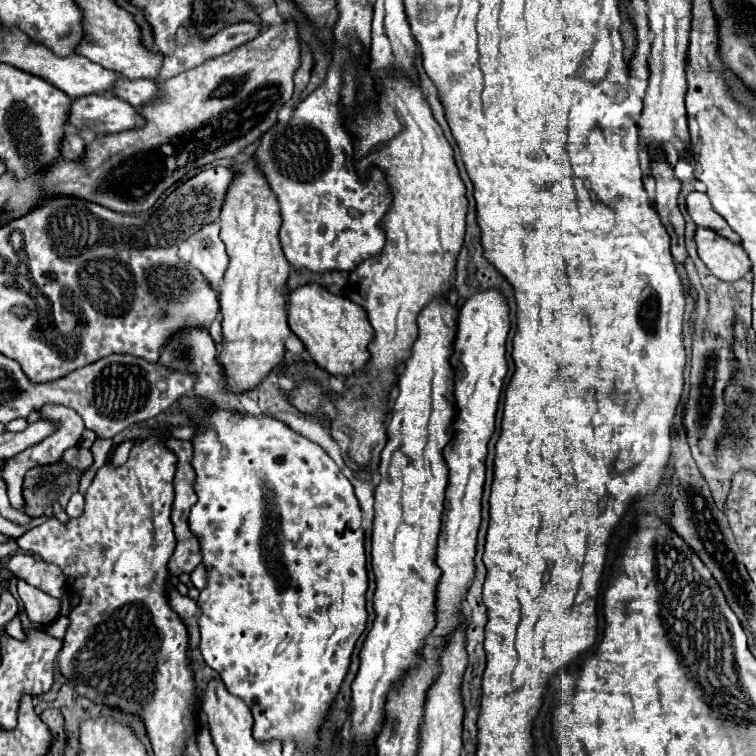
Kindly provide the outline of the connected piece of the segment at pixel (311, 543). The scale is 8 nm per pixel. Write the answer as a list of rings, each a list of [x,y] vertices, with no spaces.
[[[186,395],[180,397],[180,409],[186,411],[188,415],[198,415],[198,417],[200,417],[198,429],[196,429],[194,437],[190,439],[192,445],[194,445],[192,467],[194,467],[194,471],[196,471],[196,487],[194,487],[194,491],[196,491],[196,495],[198,495],[198,503],[192,507],[190,517],[188,517],[190,531],[194,533],[194,537],[196,537],[198,543],[200,543],[202,565],[206,567],[206,587],[200,591],[200,597],[198,597],[200,615],[196,617],[196,621],[198,621],[198,625],[200,625],[200,653],[202,653],[206,665],[212,667],[212,669],[220,675],[220,679],[224,681],[226,689],[228,689],[232,695],[240,697],[240,699],[252,709],[252,713],[254,713],[254,735],[258,737],[258,741],[270,741],[272,737],[278,737],[280,741],[284,741],[284,739],[294,739],[298,745],[310,745],[312,741],[318,739],[318,729],[320,729],[320,725],[322,725],[324,719],[326,719],[326,711],[328,711],[330,703],[334,701],[334,697],[336,697],[336,693],[338,693],[338,689],[340,689],[340,685],[342,685],[342,681],[344,681],[344,675],[348,673],[348,665],[350,665],[352,649],[354,649],[358,637],[362,635],[362,631],[366,629],[366,619],[368,619],[368,613],[366,613],[366,599],[364,599],[366,589],[368,589],[368,573],[366,573],[364,531],[362,531],[362,527],[360,527],[360,523],[362,523],[362,511],[360,511],[358,499],[356,499],[356,495],[354,495],[354,487],[352,487],[352,483],[346,479],[346,475],[340,471],[340,467],[332,461],[332,457],[330,457],[318,443],[312,443],[310,439],[306,439],[306,437],[302,437],[302,435],[298,435],[298,433],[294,433],[290,427],[286,427],[284,423],[280,423],[280,421],[274,419],[274,417],[254,417],[254,415],[248,415],[248,413],[232,413],[232,411],[224,411],[224,409],[210,409],[210,407],[204,405],[202,401],[196,401],[196,399],[186,397]]]

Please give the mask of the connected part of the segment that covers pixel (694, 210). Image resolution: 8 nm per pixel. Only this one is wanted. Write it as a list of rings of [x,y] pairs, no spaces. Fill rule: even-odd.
[[[690,193],[686,197],[686,209],[688,209],[688,215],[692,217],[692,221],[698,225],[698,227],[710,227],[712,231],[728,237],[730,241],[734,243],[740,243],[740,237],[730,229],[730,225],[712,209],[706,193]]]

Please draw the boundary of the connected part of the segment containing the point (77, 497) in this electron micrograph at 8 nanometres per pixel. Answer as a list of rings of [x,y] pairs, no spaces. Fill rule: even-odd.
[[[74,493],[68,507],[66,507],[66,513],[70,519],[76,519],[76,517],[80,517],[82,511],[84,511],[84,497],[80,493]]]

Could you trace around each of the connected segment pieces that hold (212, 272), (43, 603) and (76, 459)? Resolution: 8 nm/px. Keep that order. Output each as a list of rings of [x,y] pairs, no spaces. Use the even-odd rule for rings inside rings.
[[[212,221],[212,223],[204,225],[192,237],[188,237],[188,243],[192,245],[190,265],[200,269],[204,273],[204,277],[214,287],[218,287],[224,277],[224,271],[228,267],[228,255],[226,255],[224,243],[218,237],[218,223]]]
[[[18,581],[18,595],[30,621],[40,627],[50,625],[60,615],[60,599],[46,595],[44,591],[28,585],[26,581]]]
[[[72,447],[64,453],[64,461],[74,467],[74,469],[88,469],[94,459],[92,459],[92,451],[84,449],[84,447]]]

